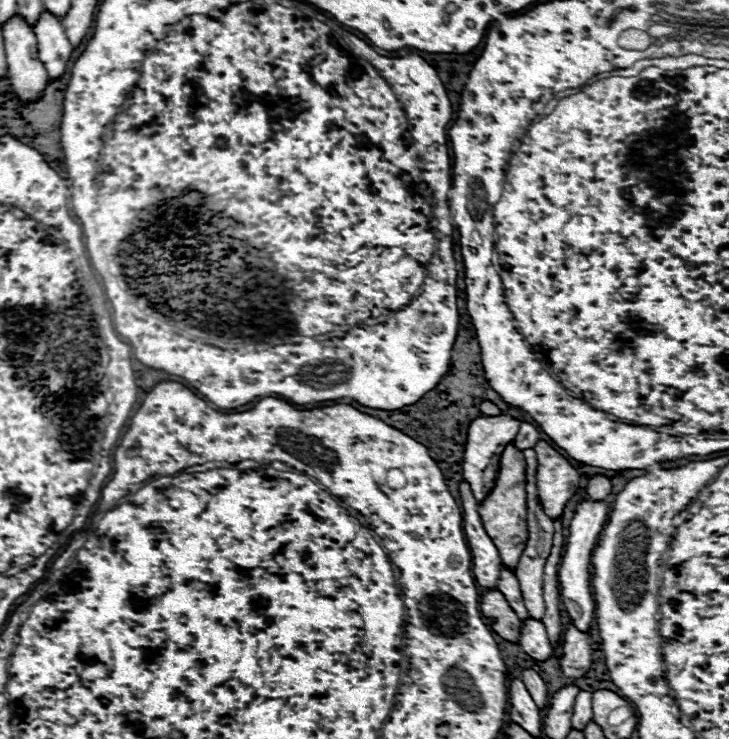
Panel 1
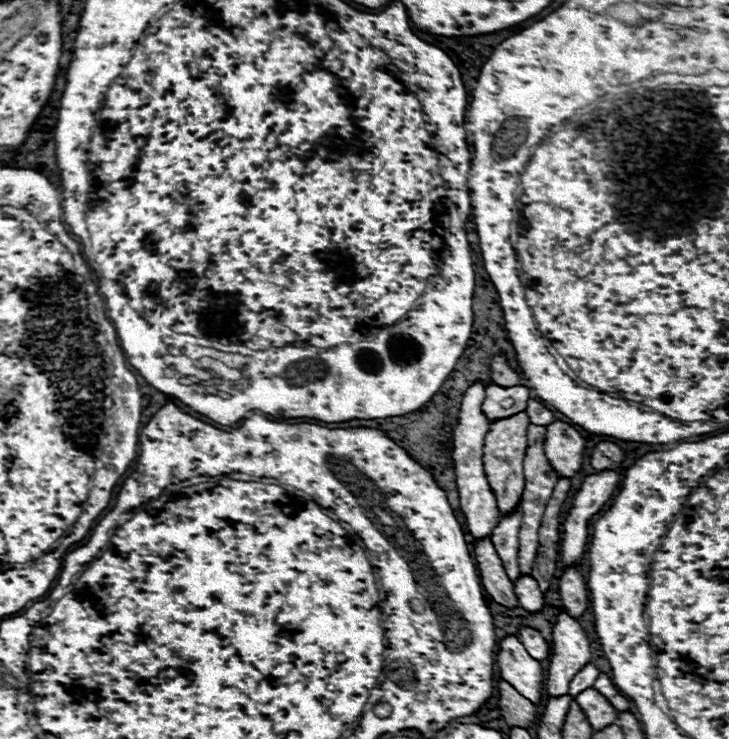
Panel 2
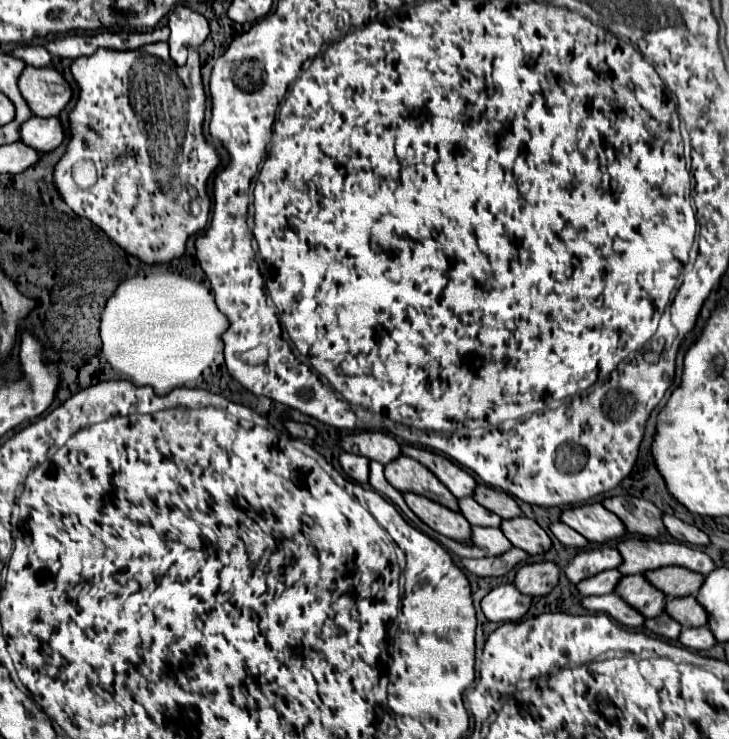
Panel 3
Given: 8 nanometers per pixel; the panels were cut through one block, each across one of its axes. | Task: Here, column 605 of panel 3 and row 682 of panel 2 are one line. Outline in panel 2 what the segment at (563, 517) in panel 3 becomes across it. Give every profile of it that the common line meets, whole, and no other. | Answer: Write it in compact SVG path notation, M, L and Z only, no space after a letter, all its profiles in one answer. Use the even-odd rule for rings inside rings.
M506 636L500 642L498 650L498 666L500 676L520 690L524 698L528 698L534 704L540 704L542 700L542 666L540 662L534 662L534 658L526 652L522 642L514 636Z

